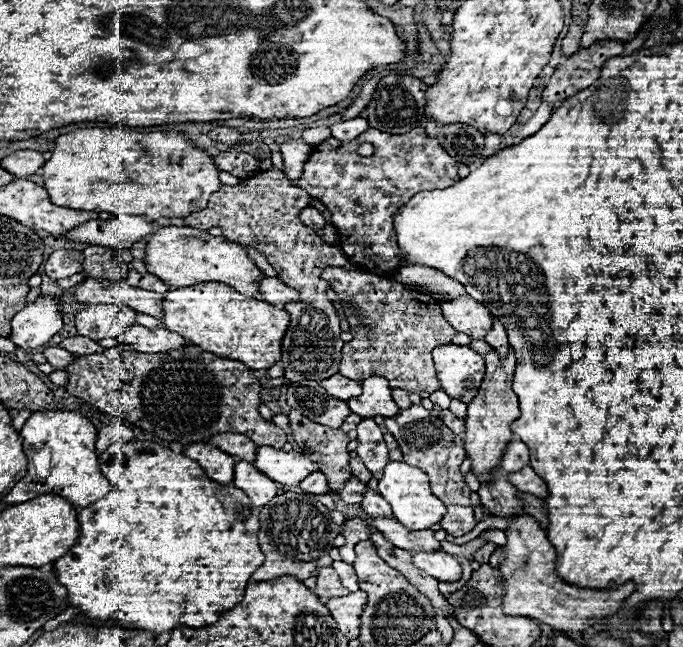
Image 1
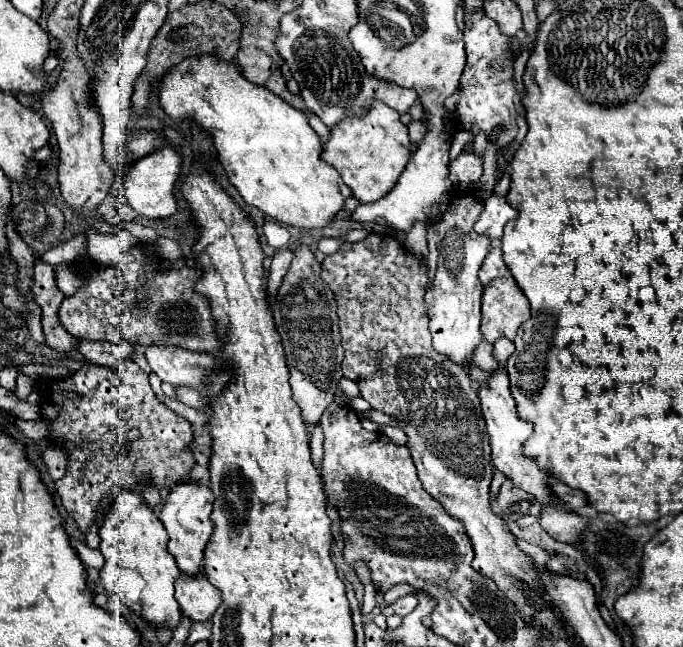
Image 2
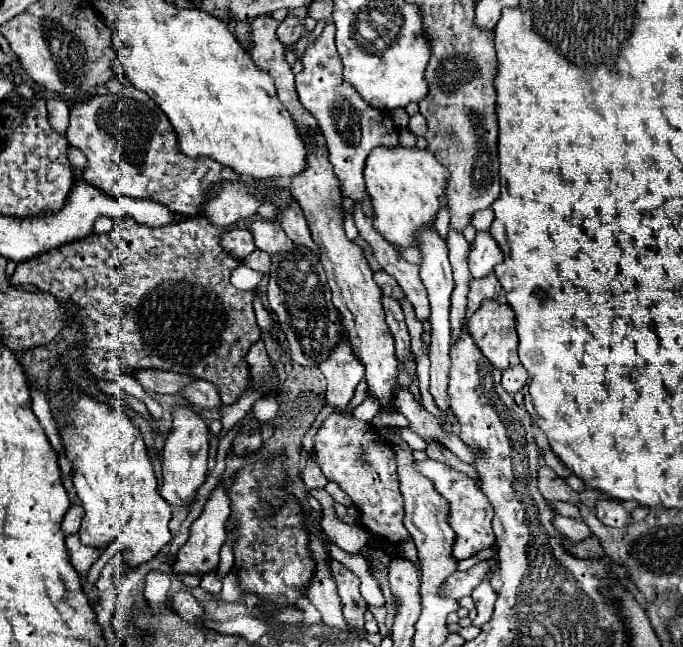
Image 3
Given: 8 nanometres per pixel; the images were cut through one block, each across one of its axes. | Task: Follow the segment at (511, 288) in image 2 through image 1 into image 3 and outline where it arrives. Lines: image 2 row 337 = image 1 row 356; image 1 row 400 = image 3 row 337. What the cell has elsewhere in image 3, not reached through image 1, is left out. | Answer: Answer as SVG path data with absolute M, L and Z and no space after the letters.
M496 300L482 302L482 306L468 318L468 332L480 352L498 370L506 370L520 362L516 322L508 304Z

